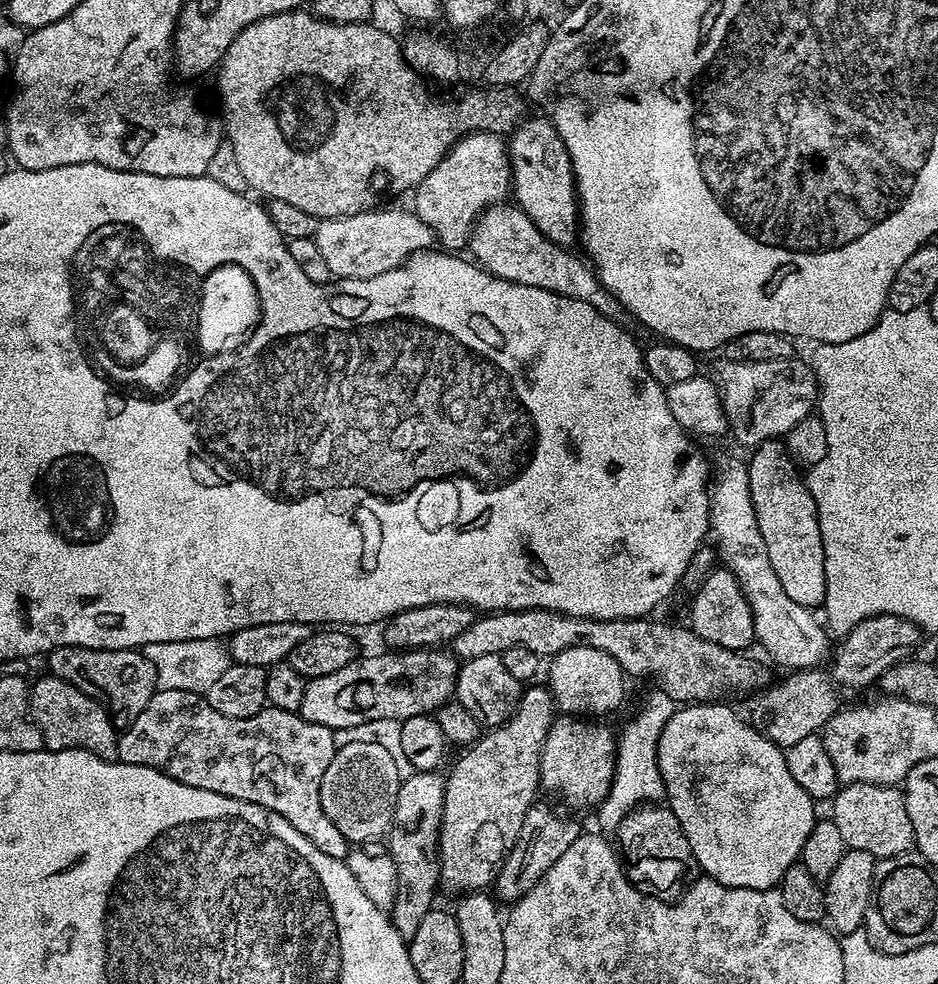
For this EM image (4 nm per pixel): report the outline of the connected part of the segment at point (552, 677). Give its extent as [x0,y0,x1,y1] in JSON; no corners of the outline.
[548,646,626,716]

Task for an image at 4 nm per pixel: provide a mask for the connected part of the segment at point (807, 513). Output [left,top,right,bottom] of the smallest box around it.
[747,439,828,609]

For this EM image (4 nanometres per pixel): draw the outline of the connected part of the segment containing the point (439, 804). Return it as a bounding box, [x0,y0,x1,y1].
[386,771,445,942]

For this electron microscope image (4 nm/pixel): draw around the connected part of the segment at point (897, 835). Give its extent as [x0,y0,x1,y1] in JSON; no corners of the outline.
[830,784,916,858]

